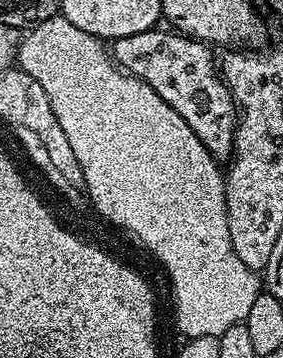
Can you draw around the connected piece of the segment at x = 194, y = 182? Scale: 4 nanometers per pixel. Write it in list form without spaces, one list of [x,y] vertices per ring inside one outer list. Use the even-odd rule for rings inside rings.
[[[62,16],[33,25],[23,35],[18,66],[42,84],[46,100],[50,100],[50,108],[54,108],[54,116],[58,116],[70,148],[74,148],[74,156],[78,156],[90,206],[92,202],[106,221],[129,230],[164,265],[172,281],[172,298],[176,301],[176,326],[184,333],[183,337],[219,338],[226,328],[243,322],[254,300],[262,293],[262,282],[257,271],[242,264],[232,251],[222,166],[206,152],[190,124],[158,96],[153,86],[120,69],[101,39],[82,32],[82,28],[74,28],[74,24]]]

